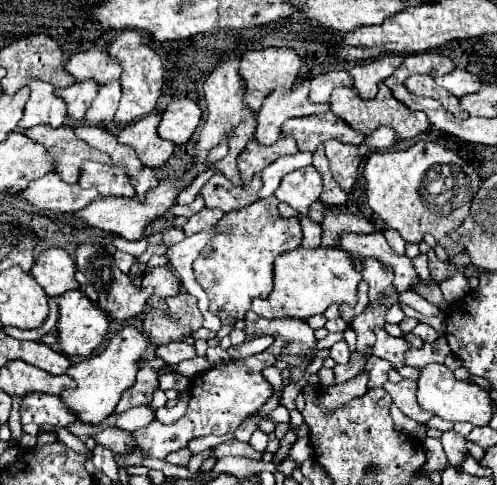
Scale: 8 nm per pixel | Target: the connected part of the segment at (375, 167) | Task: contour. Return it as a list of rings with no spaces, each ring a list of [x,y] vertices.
[[[417,140],[413,146],[405,150],[387,150],[387,152],[373,152],[363,168],[363,178],[367,182],[367,204],[383,218],[383,222],[397,230],[407,242],[419,244],[423,240],[425,232],[431,232],[435,240],[449,252],[449,256],[455,256],[463,252],[461,244],[457,244],[451,238],[451,232],[469,216],[471,200],[481,188],[481,178],[477,176],[475,168],[469,166],[457,152],[437,144],[437,142],[425,142]]]

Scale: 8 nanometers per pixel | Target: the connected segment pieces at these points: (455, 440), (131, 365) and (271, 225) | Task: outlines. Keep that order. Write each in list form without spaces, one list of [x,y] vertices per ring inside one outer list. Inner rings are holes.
[[[447,430],[447,432],[443,432],[441,442],[443,442],[443,450],[445,450],[447,458],[449,458],[449,464],[451,466],[461,466],[463,456],[467,454],[467,446],[465,446],[467,440],[465,440],[465,436],[457,434],[455,430]]]
[[[125,326],[109,340],[107,348],[101,354],[85,358],[67,370],[67,374],[75,378],[77,388],[61,392],[63,402],[79,416],[81,422],[89,422],[89,424],[103,422],[109,414],[115,412],[121,394],[133,386],[145,350],[147,350],[147,338],[135,326]]]
[[[271,196],[269,200],[259,200],[253,202],[251,206],[245,206],[241,210],[229,212],[225,214],[219,222],[217,222],[217,232],[219,236],[215,236],[201,252],[201,256],[195,260],[193,270],[195,270],[195,278],[197,282],[203,286],[203,290],[209,296],[209,310],[217,316],[221,316],[223,320],[239,320],[247,314],[247,310],[251,308],[251,300],[253,298],[265,298],[269,296],[269,292],[273,290],[273,260],[289,250],[295,250],[297,246],[301,246],[303,240],[303,232],[301,232],[301,224],[297,218],[283,218],[277,210],[277,200]]]

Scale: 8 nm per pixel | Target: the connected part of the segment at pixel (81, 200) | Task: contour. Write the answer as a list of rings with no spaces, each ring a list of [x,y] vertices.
[[[49,172],[43,178],[33,180],[23,192],[21,198],[31,202],[39,214],[49,210],[53,212],[77,212],[85,204],[93,202],[99,196],[97,188],[81,188],[79,184],[67,184],[57,172]]]

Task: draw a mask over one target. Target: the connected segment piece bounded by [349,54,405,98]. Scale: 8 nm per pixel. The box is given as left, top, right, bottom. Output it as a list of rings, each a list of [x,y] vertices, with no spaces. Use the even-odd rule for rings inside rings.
[[[383,54],[371,62],[357,64],[349,70],[349,74],[355,80],[355,88],[363,98],[373,98],[377,94],[377,84],[391,76],[401,64],[403,64],[401,54]]]

